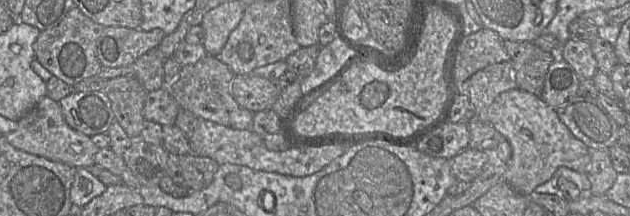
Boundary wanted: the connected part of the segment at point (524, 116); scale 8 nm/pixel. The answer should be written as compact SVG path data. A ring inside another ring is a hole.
M518 88L498 95L487 109L487 121L508 140L512 156L506 164L503 180L514 190L526 196L532 196L536 187L549 181L560 167L567 167L581 174L589 172L591 150L559 119L556 109L548 106L539 96Z

